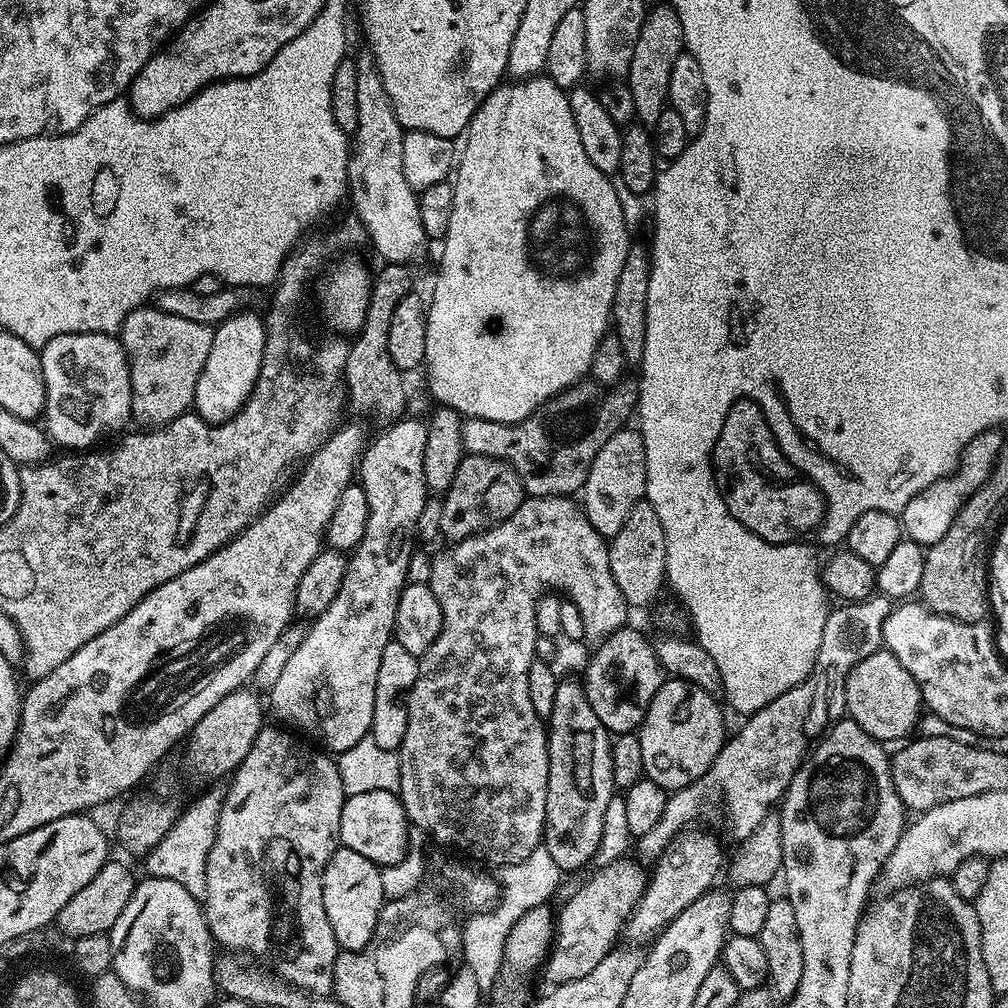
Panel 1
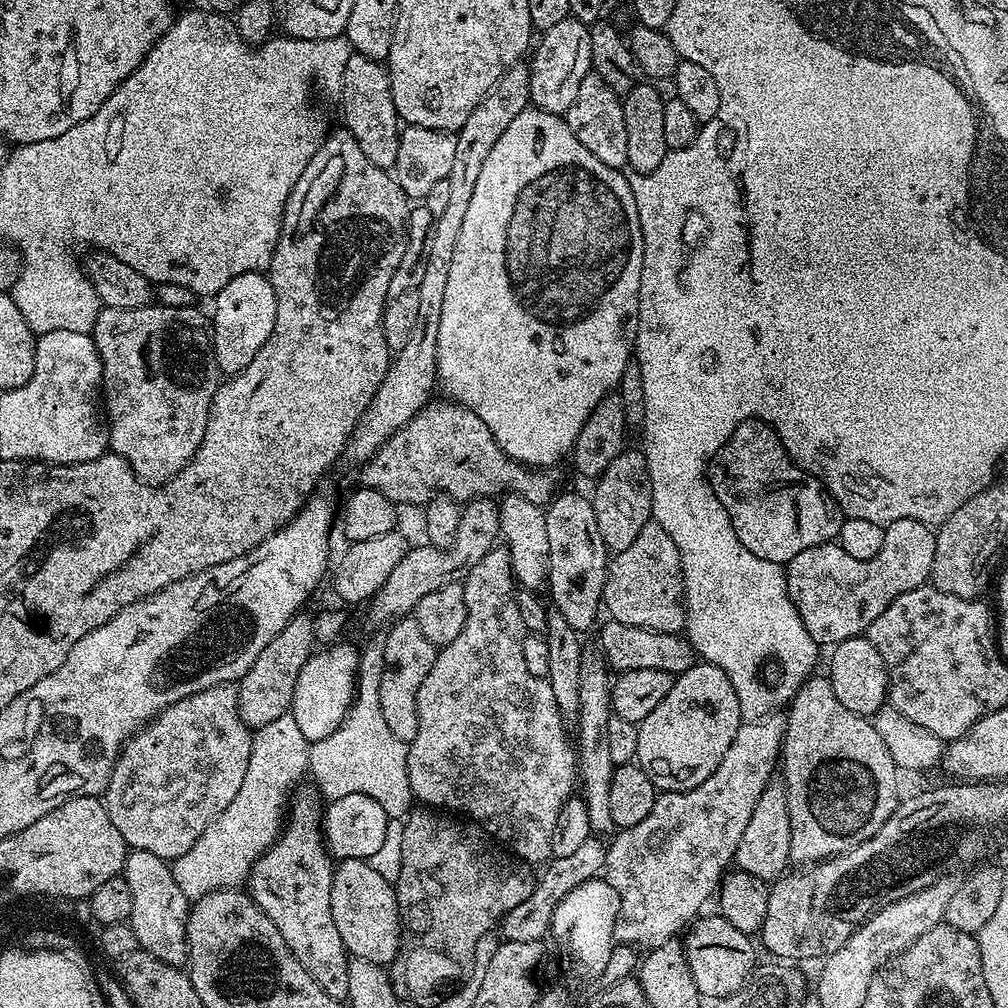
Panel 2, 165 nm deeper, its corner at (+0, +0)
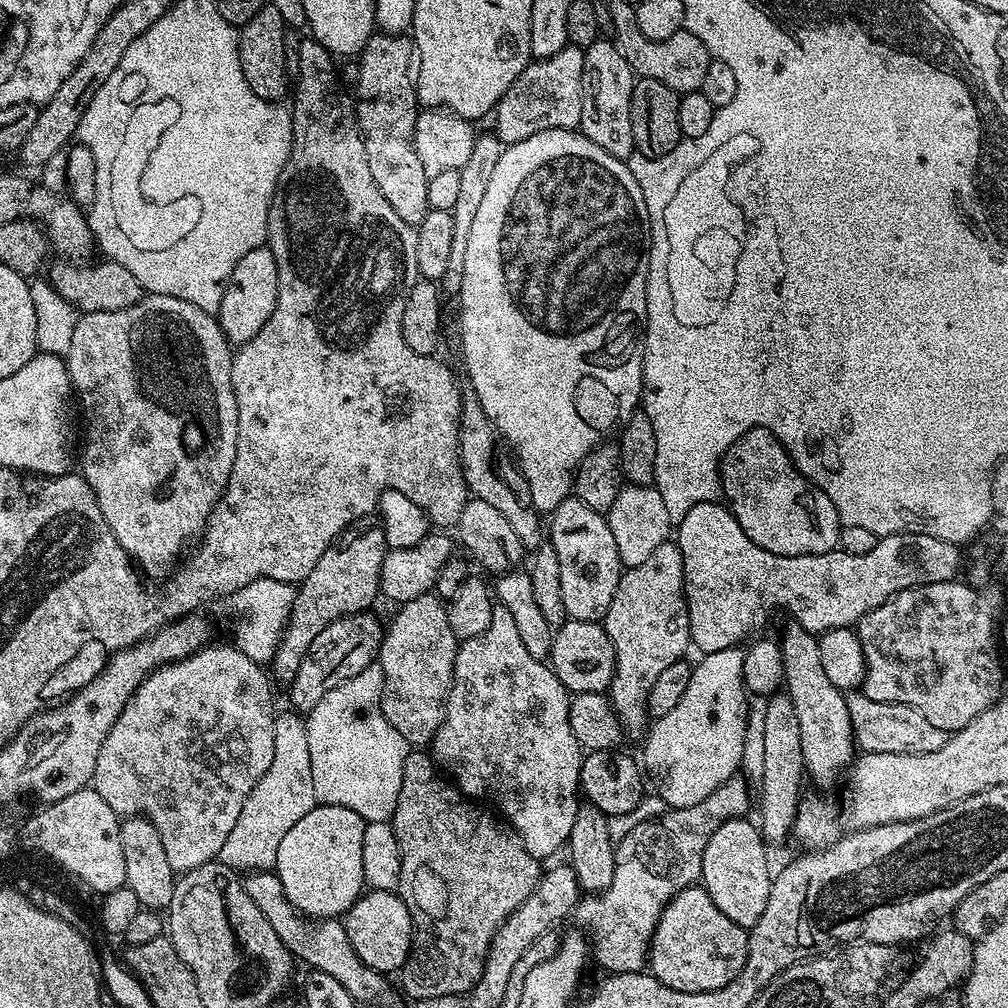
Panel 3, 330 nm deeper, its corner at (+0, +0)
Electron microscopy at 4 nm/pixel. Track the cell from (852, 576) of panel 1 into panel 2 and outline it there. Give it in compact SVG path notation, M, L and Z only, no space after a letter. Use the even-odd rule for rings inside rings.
M899 519L885 527L882 547L874 558L853 558L836 542L802 550L786 565L785 575L788 594L812 640L820 646L835 646L846 638L863 635L890 602L927 583L933 568L935 545L935 531L929 525L914 519Z

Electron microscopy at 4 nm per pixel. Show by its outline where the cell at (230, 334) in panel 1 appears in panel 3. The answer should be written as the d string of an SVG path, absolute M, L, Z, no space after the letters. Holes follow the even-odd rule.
M255 248L250 250L234 266L234 274L230 274L228 286L222 294L222 306L218 313L220 329L228 339L229 345L239 346L250 342L258 330L262 330L264 323L274 314L274 306L278 298L278 270L274 262L271 248Z

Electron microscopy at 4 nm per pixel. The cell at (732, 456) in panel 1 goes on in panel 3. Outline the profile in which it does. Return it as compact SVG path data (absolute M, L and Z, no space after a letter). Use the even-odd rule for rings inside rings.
M746 430L725 450L720 460L720 487L738 526L762 550L796 556L826 554L838 548L842 525L834 502L798 471L770 430Z

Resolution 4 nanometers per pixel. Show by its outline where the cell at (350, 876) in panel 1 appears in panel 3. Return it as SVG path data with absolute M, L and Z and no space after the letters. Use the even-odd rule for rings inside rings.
M378 890L377 892L365 891L350 906L350 910L345 912L342 917L342 923L346 930L346 938L350 938L350 946L354 946L354 954L362 962L374 970L385 974L399 973L403 968L408 952L412 949L412 915L407 906L402 902L402 898L396 892L387 892Z

